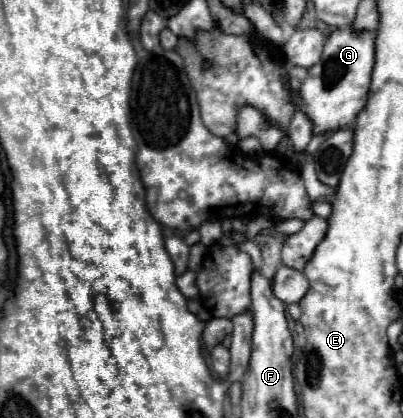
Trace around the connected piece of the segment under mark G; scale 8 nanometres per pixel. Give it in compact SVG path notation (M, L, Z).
M337 30L327 38L319 64L309 68L305 82L299 88L299 108L313 122L315 134L335 132L347 128L355 122L357 114L367 102L371 70L375 60L375 40L373 32L353 32Z

